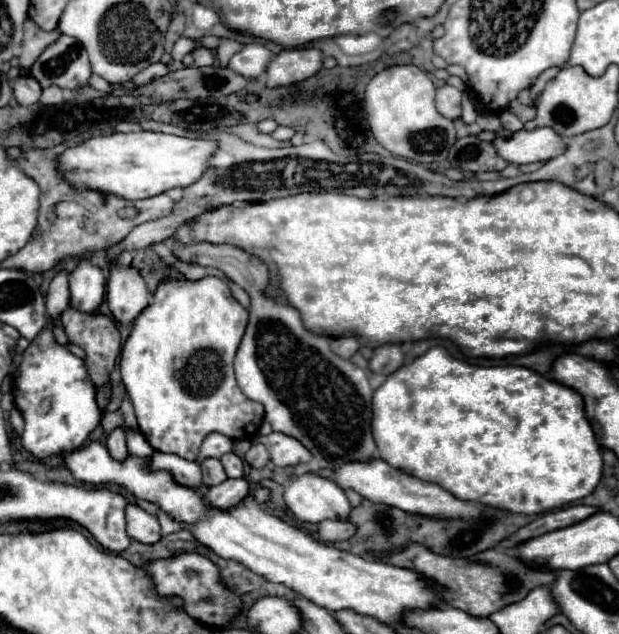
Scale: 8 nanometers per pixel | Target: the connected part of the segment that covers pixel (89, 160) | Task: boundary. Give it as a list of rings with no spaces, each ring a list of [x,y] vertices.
[[[131,131],[131,133],[113,133],[107,137],[93,137],[77,147],[67,149],[63,155],[63,171],[75,187],[99,187],[99,191],[111,191],[123,199],[147,199],[159,193],[165,193],[175,187],[189,187],[209,171],[209,159],[217,151],[217,143],[209,139],[189,139],[155,131]]]

